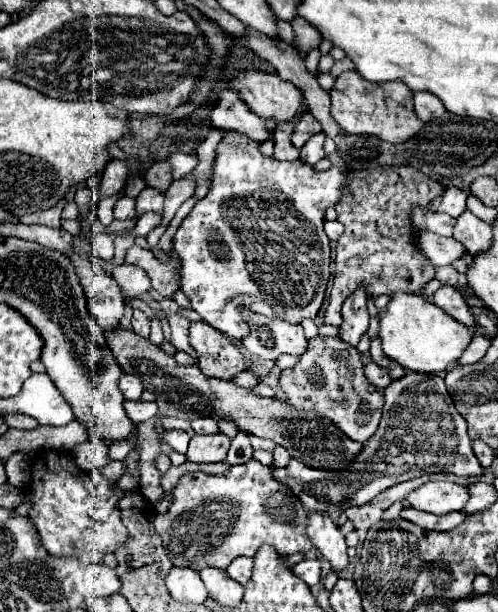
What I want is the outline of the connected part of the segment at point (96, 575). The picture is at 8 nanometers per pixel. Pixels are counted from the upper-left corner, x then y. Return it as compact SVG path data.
M92 564L82 570L82 578L76 582L76 590L84 596L112 596L120 590L120 580L112 568L104 564Z

